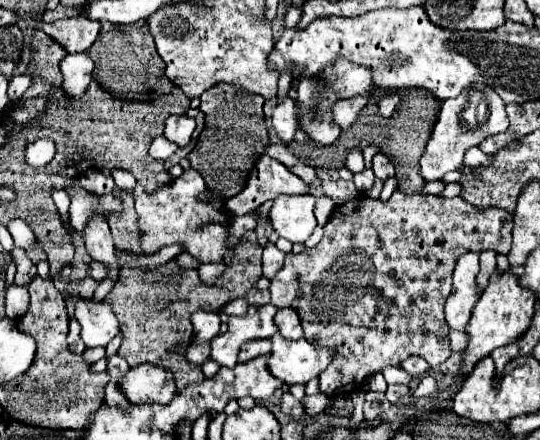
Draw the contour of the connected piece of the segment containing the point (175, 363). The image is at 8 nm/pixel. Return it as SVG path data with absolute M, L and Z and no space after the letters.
M246 231L240 237L238 245L232 251L232 263L216 279L214 285L206 285L200 279L198 269L184 269L176 265L174 259L154 269L140 269L136 263L122 265L120 279L114 285L114 291L110 291L110 295L106 297L120 321L120 329L124 331L118 355L124 357L132 367L144 361L166 367L174 373L178 389L184 389L190 383L200 383L204 379L202 369L186 359L186 349L192 341L190 315L198 309L218 313L228 301L236 297L244 299L246 291L254 287L260 277L262 247L258 245L254 231Z

